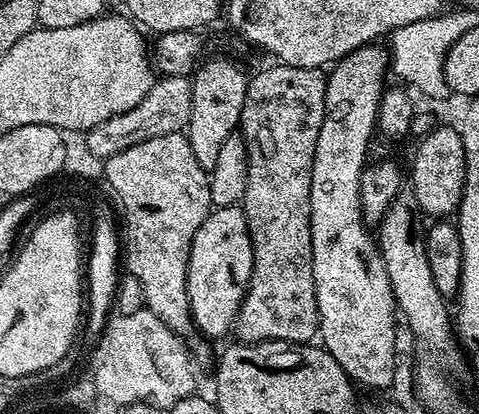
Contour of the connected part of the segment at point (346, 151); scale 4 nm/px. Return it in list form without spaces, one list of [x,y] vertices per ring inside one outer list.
[[[366,45],[355,49],[328,72],[325,80],[325,116],[319,129],[319,141],[315,141],[315,157],[311,165],[309,220],[315,297],[321,318],[320,342],[331,353],[331,357],[339,361],[339,365],[354,384],[362,383],[373,391],[385,393],[392,385],[392,370],[397,357],[395,337],[399,326],[399,308],[378,244],[374,236],[373,239],[369,236],[370,228],[361,213],[361,175],[370,158],[369,142],[377,131],[377,110],[381,104],[381,94],[387,90],[385,71],[387,75],[389,57],[384,46],[377,46],[381,45]]]

